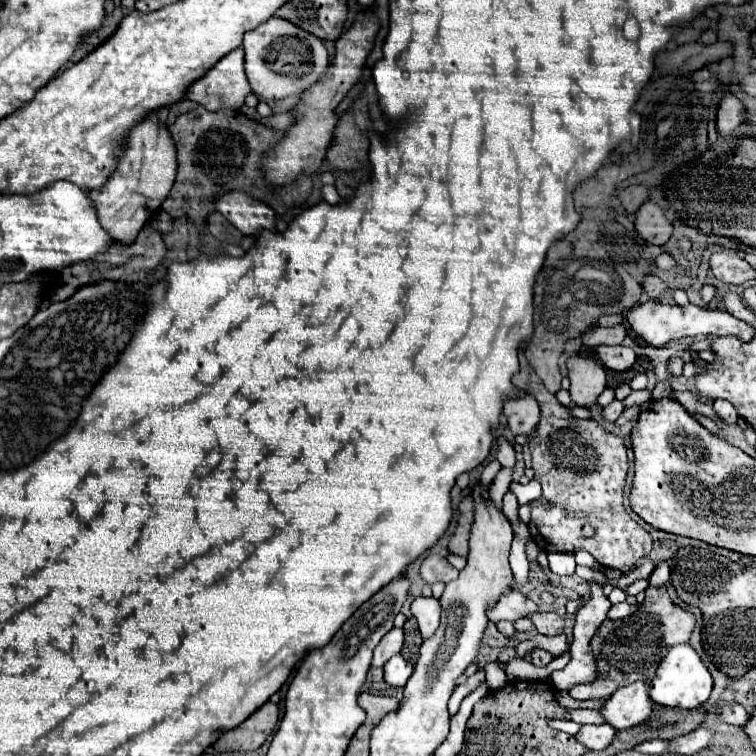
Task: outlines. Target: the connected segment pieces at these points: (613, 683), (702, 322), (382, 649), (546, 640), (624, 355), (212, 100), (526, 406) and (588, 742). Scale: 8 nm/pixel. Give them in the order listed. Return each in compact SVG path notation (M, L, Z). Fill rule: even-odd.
M648 586L646 600L638 606L638 610L622 620L604 620L598 632L590 642L590 652L596 660L596 680L592 684L576 684L570 688L570 696L576 700L588 698L606 698L620 686L632 684L636 680L650 682L656 674L658 664L666 656L668 648L680 642L688 642L694 630L694 616L682 608L678 608L666 594L664 586ZM666 630L666 632L664 632ZM672 634L674 638L668 638Z
M648 300L646 304L638 304L634 308L630 308L630 312L626 314L626 320L630 324L630 328L644 338L650 346L660 348L664 344L668 344L670 340L680 340L686 336L736 336L742 342L750 342L754 338L754 326L730 316L724 310L706 310L706 308L698 308L692 304L686 306L676 306L676 304L660 304L658 300Z
M392 628L392 630L380 640L380 644L374 648L372 666L384 666L394 654L400 652L402 644L404 644L404 632L402 632L402 628Z
M534 634L530 638L538 638L538 648L550 652L554 658L564 654L568 650L568 642L566 642L566 636L560 634L560 636L542 636L542 634Z
M598 346L596 348L596 354L600 358L600 362L610 368L610 370L616 370L616 372L624 372L628 370L634 360L636 360L636 354L632 348L626 348L626 346Z
M236 48L218 60L204 78L190 84L184 98L202 104L206 110L238 110L250 92L252 90L244 72L244 50Z
M520 396L504 402L504 416L508 418L508 426L514 432L514 436L528 436L540 420L540 408L534 396Z
M584 724L576 738L590 750L604 750L612 742L614 734L616 730L610 724Z

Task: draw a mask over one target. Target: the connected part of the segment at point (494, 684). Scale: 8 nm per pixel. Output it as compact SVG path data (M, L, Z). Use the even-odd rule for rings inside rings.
M486 662L484 672L486 672L486 680L488 680L488 684L490 684L490 688L492 688L492 690L498 690L498 688L506 686L508 678L506 678L504 670L502 670L496 662Z

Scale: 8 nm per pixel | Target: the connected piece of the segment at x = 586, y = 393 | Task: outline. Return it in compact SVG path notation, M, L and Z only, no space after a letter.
M572 356L566 362L568 378L570 378L570 396L576 406L596 404L598 396L606 388L606 372L604 368L592 360L582 356Z

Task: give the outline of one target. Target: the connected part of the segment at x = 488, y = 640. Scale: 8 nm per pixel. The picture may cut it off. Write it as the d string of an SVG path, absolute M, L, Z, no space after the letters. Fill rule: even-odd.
M490 622L486 626L486 638L482 638L482 644L488 644L488 646L498 646L498 648L504 648L508 644L512 644L508 638L504 638L500 632L496 632L496 626Z

